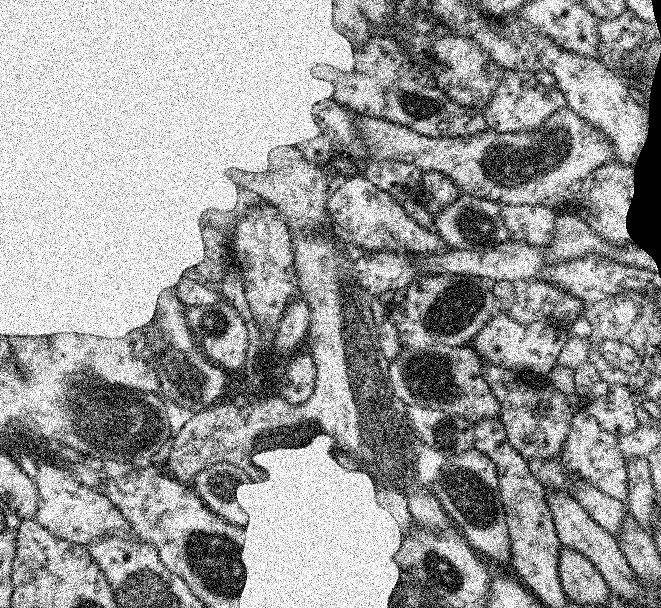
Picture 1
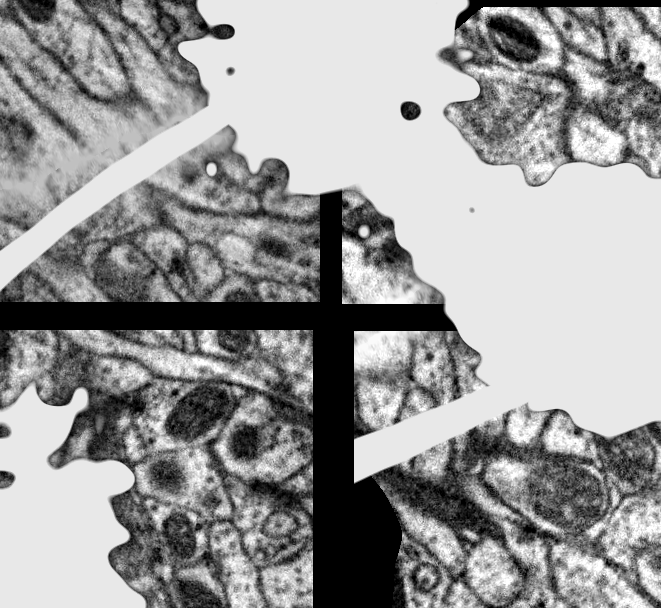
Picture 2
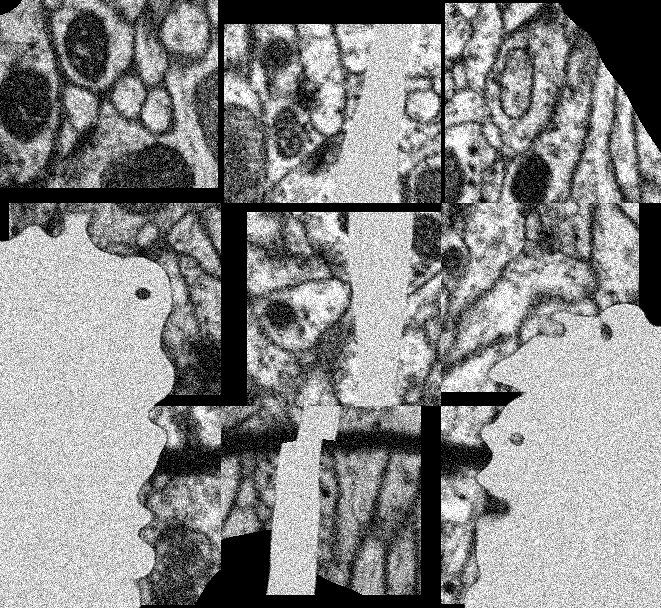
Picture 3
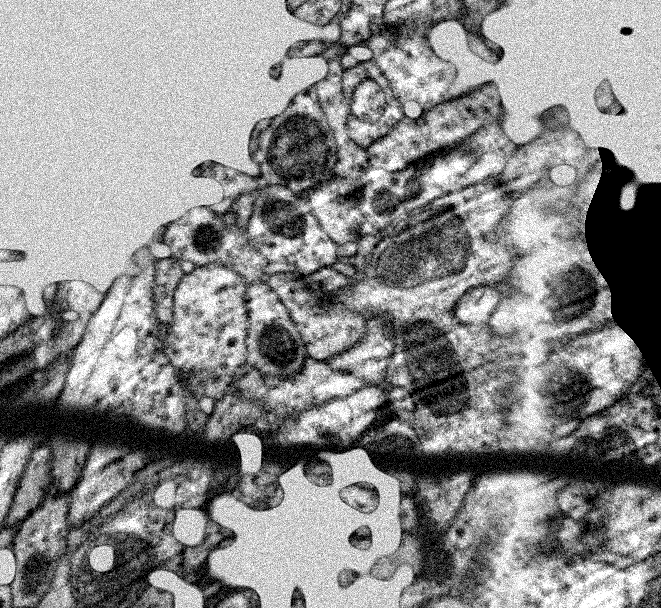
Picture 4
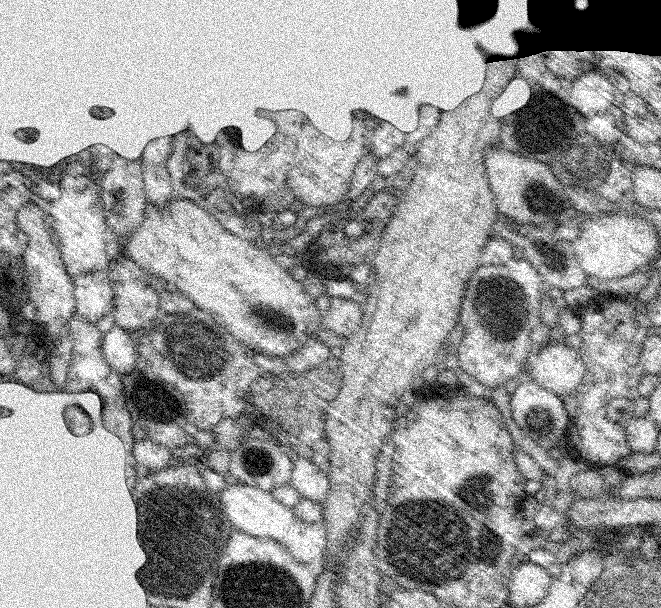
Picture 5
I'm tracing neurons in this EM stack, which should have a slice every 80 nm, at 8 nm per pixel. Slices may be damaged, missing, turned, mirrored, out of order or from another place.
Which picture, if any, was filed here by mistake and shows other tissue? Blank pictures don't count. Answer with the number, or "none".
5

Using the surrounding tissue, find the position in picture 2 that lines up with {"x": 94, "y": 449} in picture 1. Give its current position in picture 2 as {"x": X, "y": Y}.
{"x": 531, "y": 515}

